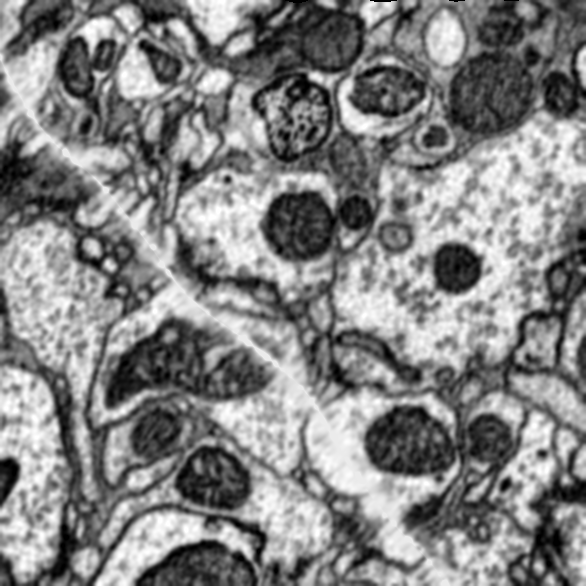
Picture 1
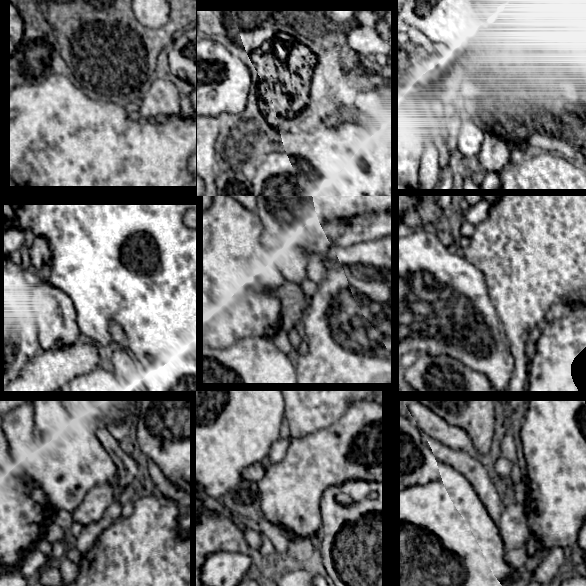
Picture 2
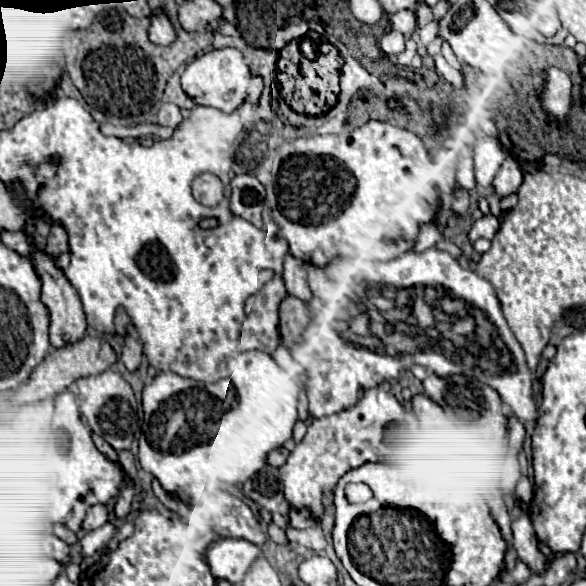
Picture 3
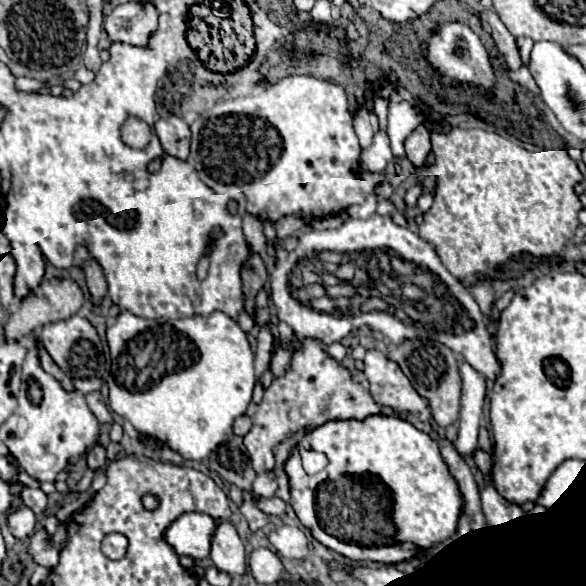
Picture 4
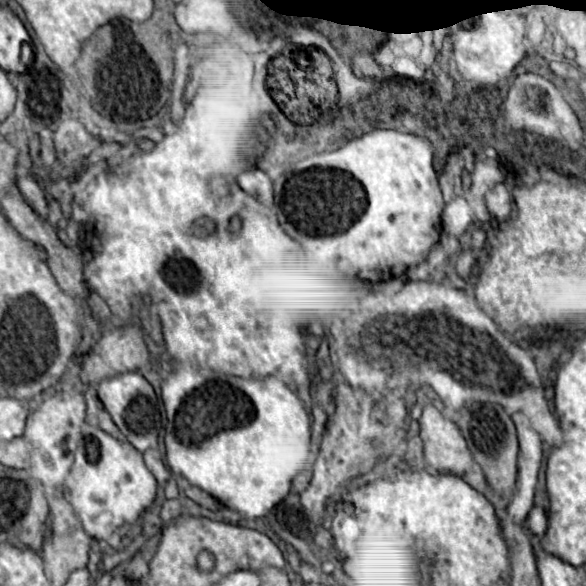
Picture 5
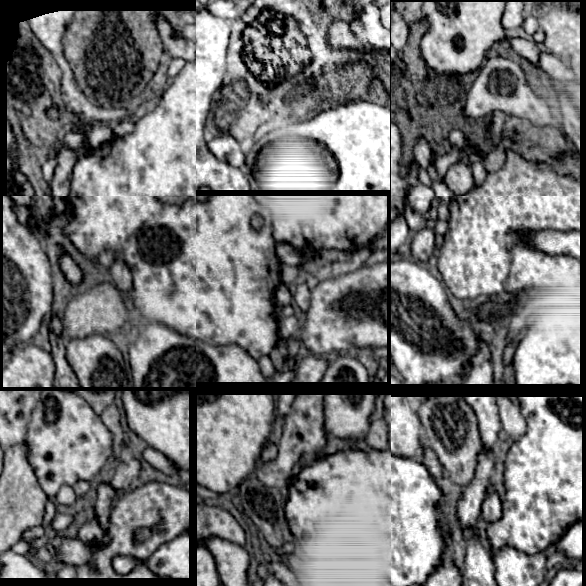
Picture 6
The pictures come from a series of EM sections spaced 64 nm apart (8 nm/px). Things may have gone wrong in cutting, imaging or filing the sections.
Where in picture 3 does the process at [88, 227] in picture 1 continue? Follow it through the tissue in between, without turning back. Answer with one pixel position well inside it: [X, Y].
[508, 182]

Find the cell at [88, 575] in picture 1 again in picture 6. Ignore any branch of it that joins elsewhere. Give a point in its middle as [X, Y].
[518, 576]

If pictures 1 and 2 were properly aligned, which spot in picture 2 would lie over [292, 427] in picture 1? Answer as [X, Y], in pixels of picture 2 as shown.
[296, 397]

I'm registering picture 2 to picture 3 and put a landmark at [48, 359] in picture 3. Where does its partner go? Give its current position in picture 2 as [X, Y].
[39, 359]

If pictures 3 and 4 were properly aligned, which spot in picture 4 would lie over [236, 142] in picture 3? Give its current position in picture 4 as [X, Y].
[160, 86]

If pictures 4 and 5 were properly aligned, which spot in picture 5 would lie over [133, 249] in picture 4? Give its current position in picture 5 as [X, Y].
[192, 307]

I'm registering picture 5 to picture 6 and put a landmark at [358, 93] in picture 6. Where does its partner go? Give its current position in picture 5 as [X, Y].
[383, 121]

